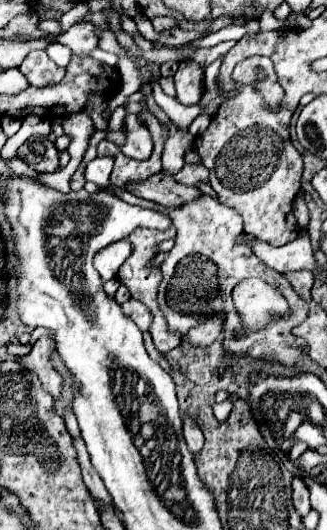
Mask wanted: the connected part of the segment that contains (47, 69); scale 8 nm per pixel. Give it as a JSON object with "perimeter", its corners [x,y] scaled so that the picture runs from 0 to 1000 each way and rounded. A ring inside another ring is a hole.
{"perimeter":[[[95,96],[64,119],[58,134],[83,145],[83,153],[107,164],[138,164],[156,157],[180,157],[199,145],[199,130],[174,126],[138,96]]]}

